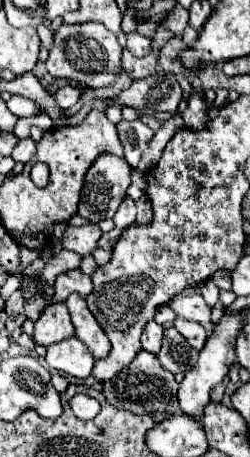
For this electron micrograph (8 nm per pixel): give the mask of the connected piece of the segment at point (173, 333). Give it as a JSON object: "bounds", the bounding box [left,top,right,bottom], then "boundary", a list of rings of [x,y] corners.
{"bounds":[157,328,199,374],"boundary":[[[167,328],[163,336],[161,352],[157,356],[163,368],[167,368],[173,374],[179,374],[179,372],[187,372],[189,368],[193,368],[193,364],[197,362],[197,354],[199,350],[191,348],[187,340],[175,328]]]}

